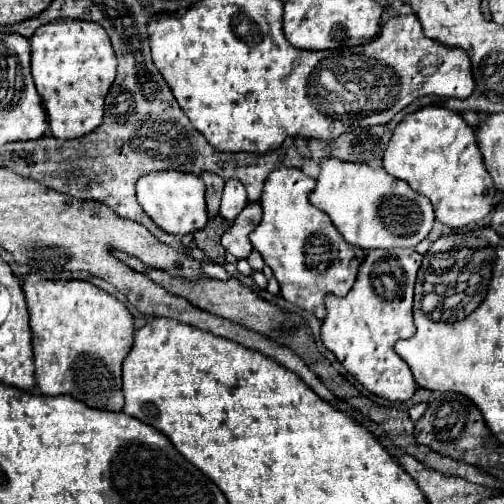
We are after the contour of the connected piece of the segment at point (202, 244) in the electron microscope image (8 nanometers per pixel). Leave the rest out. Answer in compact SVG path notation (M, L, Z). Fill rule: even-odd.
M216 217L216 221L208 221L206 229L196 231L194 233L194 241L196 245L204 251L204 255L212 261L212 263L224 263L226 261L226 251L220 245L220 237L224 235L224 231L228 231L228 223L224 217ZM222 253L224 253L224 261L222 261Z

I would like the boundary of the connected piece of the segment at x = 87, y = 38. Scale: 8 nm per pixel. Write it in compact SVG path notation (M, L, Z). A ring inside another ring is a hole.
M58 19L48 25L42 25L30 37L30 45L32 45L32 77L46 107L52 135L66 141L66 139L84 137L94 129L98 129L104 117L104 99L116 79L116 65L118 65L106 31L92 21Z

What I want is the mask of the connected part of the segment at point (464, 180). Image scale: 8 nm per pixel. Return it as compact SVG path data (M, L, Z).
M424 107L416 113L406 115L404 121L396 127L396 131L384 151L382 167L392 177L406 181L416 193L422 193L424 197L428 197L434 205L436 219L452 229L460 229L460 227L466 227L470 223L484 219L494 207L496 187L484 165L476 135L474 135L472 127L462 119L460 113L448 111L446 107Z

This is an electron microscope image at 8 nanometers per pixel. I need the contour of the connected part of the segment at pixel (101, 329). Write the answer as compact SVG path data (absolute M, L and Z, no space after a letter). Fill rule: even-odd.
M32 273L24 277L24 295L30 311L30 327L34 335L34 361L36 361L36 385L42 395L58 397L70 395L88 407L104 411L122 411L122 363L132 349L134 341L134 317L122 301L94 287L88 281L48 281Z

